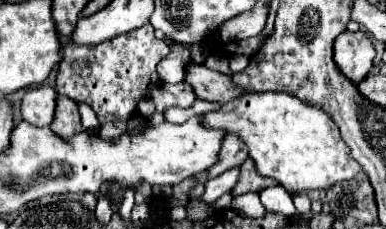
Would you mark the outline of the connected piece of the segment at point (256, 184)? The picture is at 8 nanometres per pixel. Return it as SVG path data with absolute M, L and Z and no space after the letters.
M247 158L241 164L241 178L239 178L239 182L235 184L235 188L231 192L233 192L233 196L239 196L239 194L245 194L245 192L261 192L263 188L275 186L275 184L277 182L273 178L259 176L257 170L255 170L255 162L251 162L251 158Z

